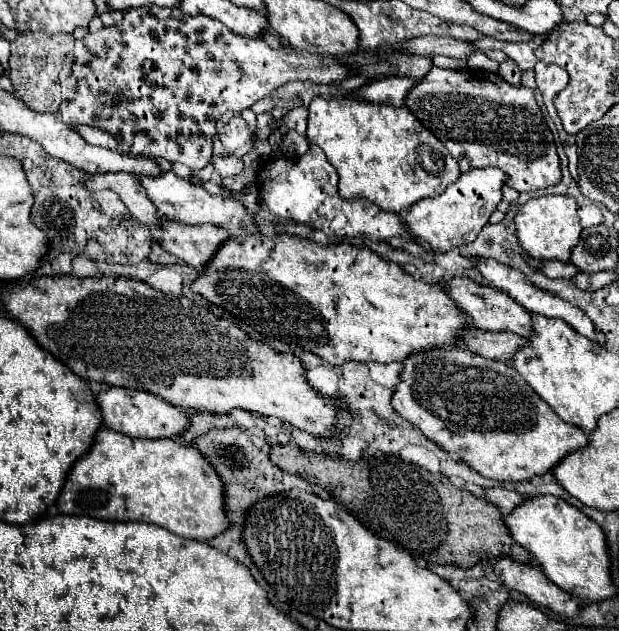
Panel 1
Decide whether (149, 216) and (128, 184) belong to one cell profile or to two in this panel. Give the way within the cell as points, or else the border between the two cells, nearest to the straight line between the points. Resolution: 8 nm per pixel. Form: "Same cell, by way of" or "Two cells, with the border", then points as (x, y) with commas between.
Same cell, by way of (138, 202)

